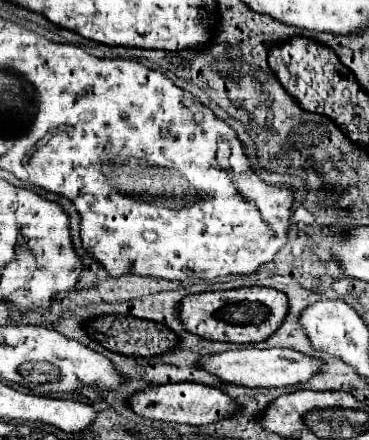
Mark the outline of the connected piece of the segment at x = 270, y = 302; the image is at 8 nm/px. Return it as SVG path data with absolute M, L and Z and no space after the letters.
M262 286L192 294L180 304L180 316L188 332L208 340L234 344L256 344L268 340L282 326L288 312L288 296L274 288Z

